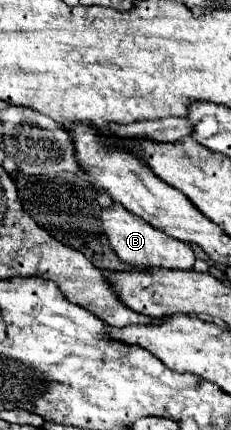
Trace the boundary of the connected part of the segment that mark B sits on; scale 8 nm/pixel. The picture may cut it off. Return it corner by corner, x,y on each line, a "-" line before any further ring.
113,203
111,209
103,209
101,219
103,219
105,235
107,235
113,251
117,253
117,257
123,263
129,263
131,267
137,267
143,271
147,271
147,269
193,269
195,253
193,253
191,245
171,239
157,227
149,225
141,217
123,209
119,203

